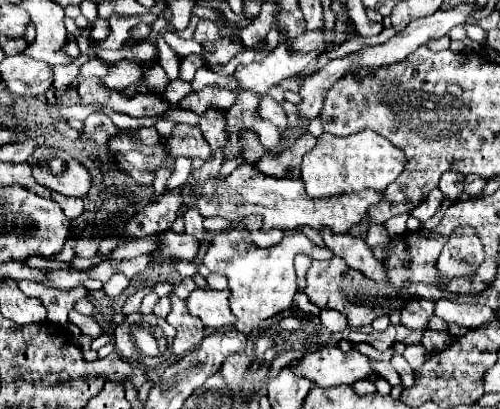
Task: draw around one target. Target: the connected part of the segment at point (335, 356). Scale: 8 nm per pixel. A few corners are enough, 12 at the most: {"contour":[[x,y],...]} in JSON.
{"contour":[[325,347],[293,371],[317,387],[375,373],[367,355]]}

